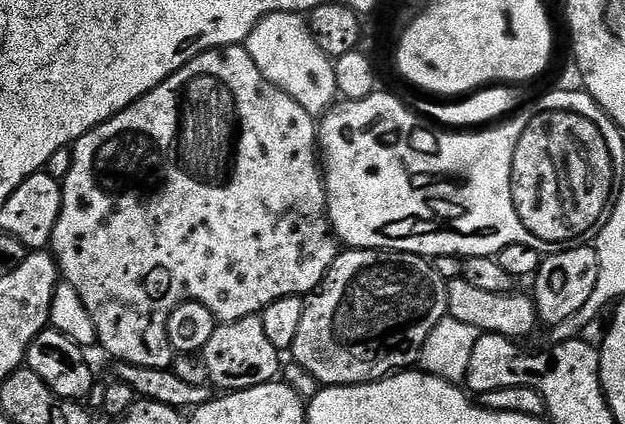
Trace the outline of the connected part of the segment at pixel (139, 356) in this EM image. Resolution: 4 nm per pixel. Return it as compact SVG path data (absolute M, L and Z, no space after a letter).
M235 45L233 47L205 51L203 55L198 55L192 61L188 61L176 73L168 76L163 83L156 85L156 89L144 93L144 97L140 97L135 103L128 105L120 113L116 113L108 121L101 123L96 129L92 129L84 137L80 137L78 142L73 144L72 150L74 152L72 169L68 169L68 177L61 180L62 208L60 209L60 217L56 221L56 229L52 229L49 250L52 252L54 260L58 262L61 278L68 285L72 285L72 289L76 289L76 293L80 293L80 301L84 301L84 309L88 309L88 317L92 317L92 325L96 325L100 347L103 347L108 354L115 355L115 360L131 363L132 365L140 365L148 369L167 369L172 363L172 348L168 341L168 329L166 326L168 325L168 317L181 303L199 303L204 305L214 315L218 323L240 321L240 317L257 315L265 311L268 305L272 305L284 297L292 297L293 295L305 297L310 292L315 291L320 285L320 281L324 281L328 269L333 265L340 253L340 240L334 234L334 229L330 226L330 215L326 212L326 185L322 178L322 168L320 166L318 128L315 116L309 115L304 109L300 109L300 105L296 105L296 101L292 97L288 97L288 93L284 93L276 85L272 85L272 81L268 81L264 77L264 73L260 73L260 69L256 69L256 61L252 61L252 57L246 51L245 46Z

